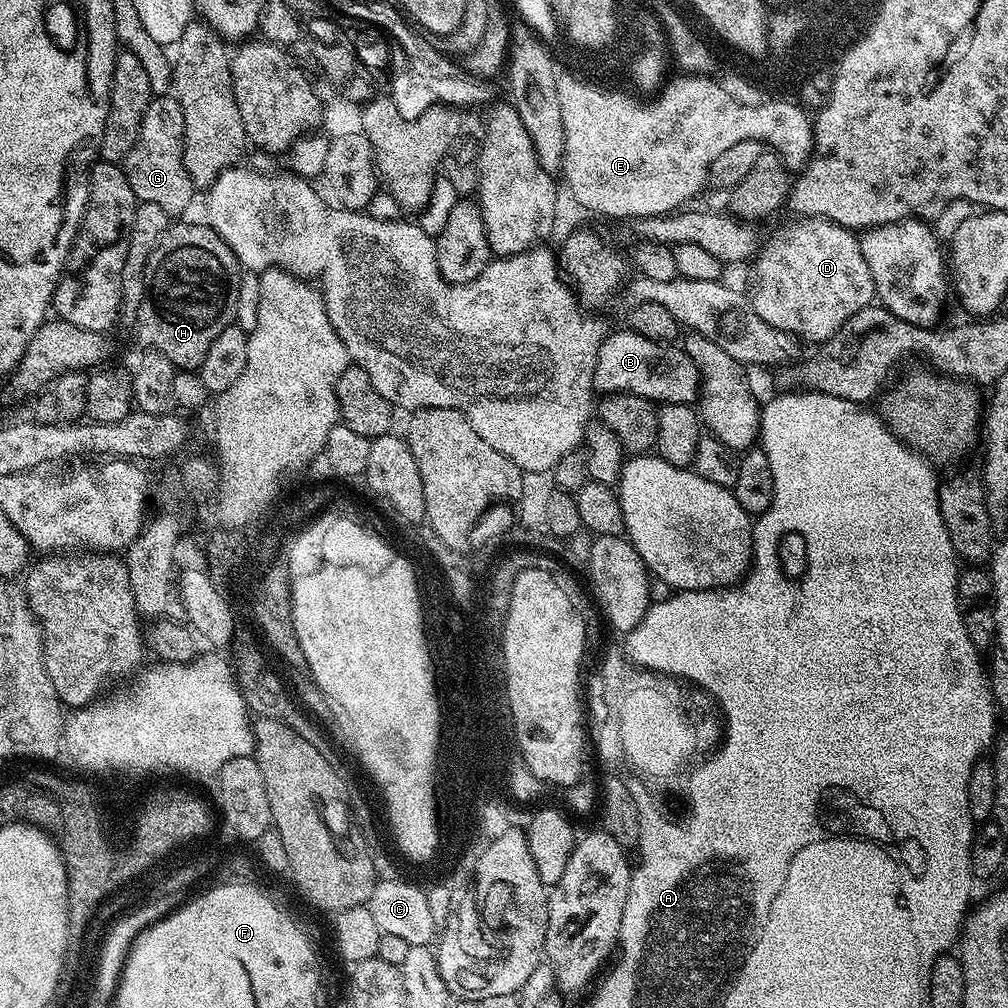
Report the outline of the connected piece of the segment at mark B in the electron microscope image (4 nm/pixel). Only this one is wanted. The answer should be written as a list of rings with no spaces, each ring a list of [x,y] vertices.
[[[627,326],[621,328],[621,332],[612,332],[609,336],[607,333],[600,341],[593,389],[600,394],[633,392],[635,396],[660,404],[692,404],[700,391],[700,372],[683,347],[672,342],[659,344],[650,338],[642,338],[642,334]]]

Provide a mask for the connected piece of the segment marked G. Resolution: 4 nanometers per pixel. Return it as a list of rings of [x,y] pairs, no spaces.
[[[153,95],[142,118],[142,130],[138,130],[138,142],[134,142],[134,150],[130,150],[122,167],[130,182],[130,190],[134,190],[139,203],[162,206],[162,210],[166,210],[172,218],[179,217],[176,216],[179,212],[187,210],[194,185],[184,161],[182,106],[175,95]]]

